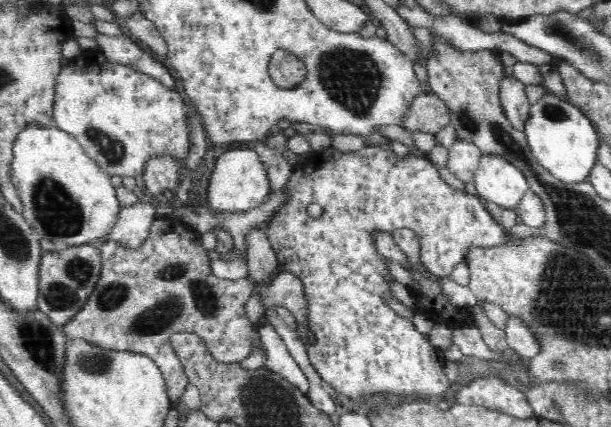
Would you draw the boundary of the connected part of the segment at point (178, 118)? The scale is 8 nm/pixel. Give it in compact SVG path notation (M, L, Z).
M82 50L78 56L65 62L56 77L55 103L53 117L56 127L75 137L84 153L107 176L135 177L146 173L150 159L161 157L161 153L173 153L185 157L189 151L189 129L185 121L185 101L177 91L171 91L158 79L136 70L133 66L121 62L110 62L102 50Z

